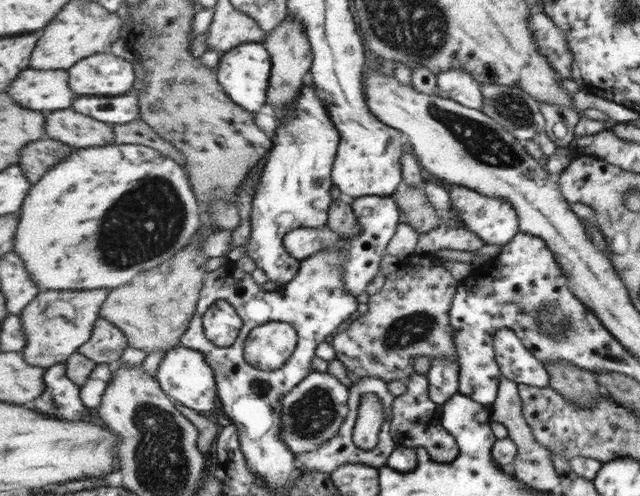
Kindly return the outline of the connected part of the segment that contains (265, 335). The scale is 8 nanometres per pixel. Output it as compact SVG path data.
M272 321L256 327L245 344L245 359L262 370L280 368L296 350L297 334L290 323Z

